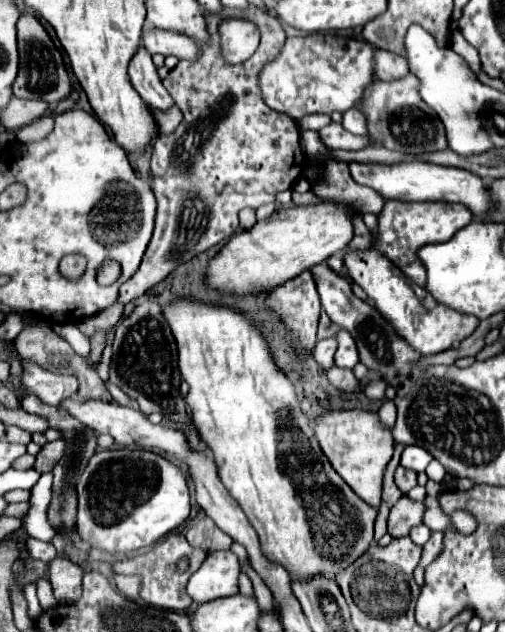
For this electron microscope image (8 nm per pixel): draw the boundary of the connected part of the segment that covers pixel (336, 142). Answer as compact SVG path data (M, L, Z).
M330 123L326 127L322 127L318 131L322 143L328 147L328 149L362 149L364 145L370 143L368 137L356 137L348 131L342 129L340 123Z

